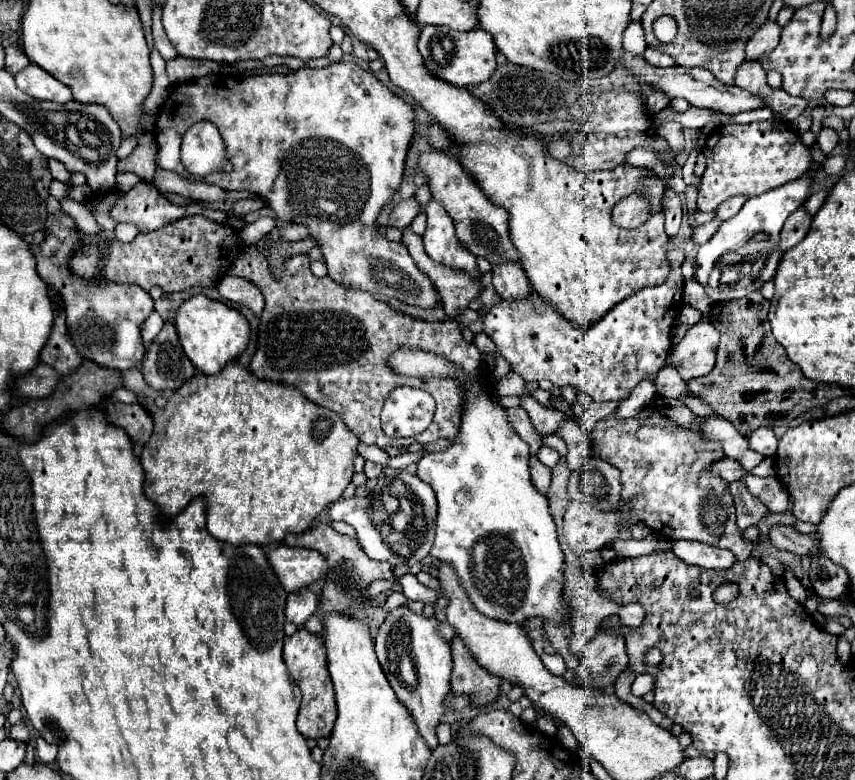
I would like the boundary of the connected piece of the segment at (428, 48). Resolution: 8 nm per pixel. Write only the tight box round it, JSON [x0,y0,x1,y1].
[418,26,496,88]

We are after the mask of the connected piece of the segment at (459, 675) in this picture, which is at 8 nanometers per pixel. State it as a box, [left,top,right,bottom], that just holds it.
[452,638,500,706]

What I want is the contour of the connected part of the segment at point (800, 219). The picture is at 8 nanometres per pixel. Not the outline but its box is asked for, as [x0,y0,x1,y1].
[780,206,810,252]

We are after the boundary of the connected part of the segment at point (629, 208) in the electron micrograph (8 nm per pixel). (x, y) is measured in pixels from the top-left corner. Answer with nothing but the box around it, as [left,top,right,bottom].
[612,194,648,228]

